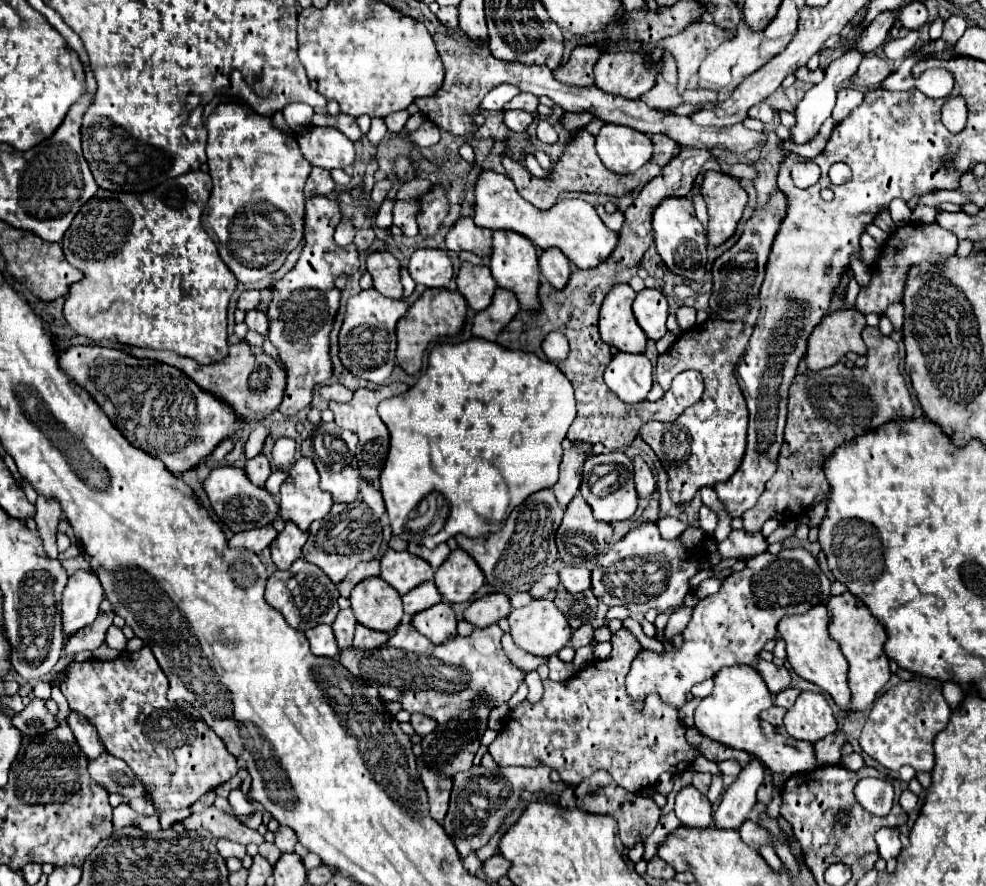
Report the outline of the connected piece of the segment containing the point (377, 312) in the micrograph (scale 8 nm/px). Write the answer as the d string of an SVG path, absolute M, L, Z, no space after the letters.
M376 289L360 291L346 301L344 323L338 333L340 361L358 379L374 385L384 385L396 363L396 323L406 313L408 303L402 299L388 299L376 293Z

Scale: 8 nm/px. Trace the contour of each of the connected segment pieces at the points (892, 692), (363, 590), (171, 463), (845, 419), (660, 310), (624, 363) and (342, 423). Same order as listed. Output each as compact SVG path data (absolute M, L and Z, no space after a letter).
M920 679L900 681L874 701L860 735L860 747L890 771L898 771L902 765L912 765L916 771L932 771L932 741L936 733L946 727L950 713L952 709L936 683L926 683Z
M380 577L360 581L350 593L350 603L356 621L374 631L390 633L404 617L398 591Z
M72 345L60 353L58 365L90 393L130 445L160 459L176 475L194 469L226 435L242 427L242 421L228 405L202 391L188 375L166 363L138 359L120 349Z
M866 327L862 331L862 339L868 347L868 363L864 367L850 369L836 363L816 373L806 371L796 375L790 385L788 421L778 469L766 483L758 503L742 515L746 533L758 533L768 519L800 517L818 493L828 493L830 487L822 475L822 463L832 455L836 445L878 429L886 421L912 417L912 399L898 369L898 345L890 337L880 335L878 327Z
M644 289L634 299L634 315L638 325L644 329L648 339L658 341L666 333L668 301L658 289Z
M618 351L604 371L604 381L624 403L640 403L654 383L652 363L644 353Z
M386 385L382 389L358 389L352 397L352 401L348 403L330 403L330 411L334 413L334 423L342 429L354 431L358 435L358 449L356 449L356 467L360 469L360 475L364 481L378 485L380 473L382 473L382 465L386 461L388 455L388 447L390 447L390 433L388 427L384 425L384 421L380 419L376 407L382 399L394 395L394 389L398 389L396 385Z

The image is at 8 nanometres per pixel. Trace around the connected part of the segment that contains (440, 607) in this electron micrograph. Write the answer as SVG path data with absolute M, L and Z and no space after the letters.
M436 603L424 609L424 613L416 613L412 625L434 643L442 643L456 635L456 615L448 603Z

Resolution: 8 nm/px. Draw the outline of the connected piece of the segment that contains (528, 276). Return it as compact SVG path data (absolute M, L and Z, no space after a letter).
M494 231L492 235L492 257L490 257L490 271L494 281L504 287L512 289L520 301L522 309L536 309L538 307L538 285L540 285L540 269L538 269L538 253L532 241L524 235L514 231Z

